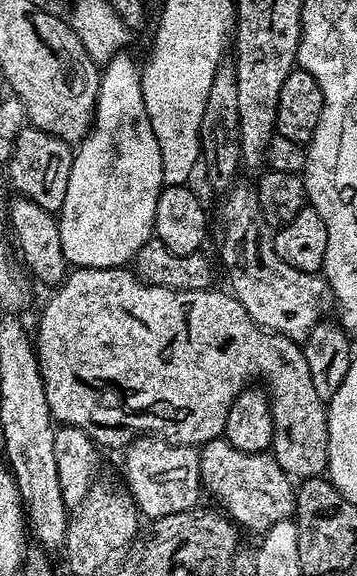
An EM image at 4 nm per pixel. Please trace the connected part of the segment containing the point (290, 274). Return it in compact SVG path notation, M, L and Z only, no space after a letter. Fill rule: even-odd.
M238 184L230 188L224 194L225 202L221 205L221 261L229 272L229 285L233 296L243 303L247 315L260 325L262 329L268 329L271 333L278 333L284 337L290 337L292 341L304 342L308 333L315 328L320 321L326 320L329 313L334 312L335 298L328 281L324 276L316 273L304 273L279 259L279 255L273 246L273 233L269 224L265 222L265 216L261 214L261 204L257 198L256 188Z

